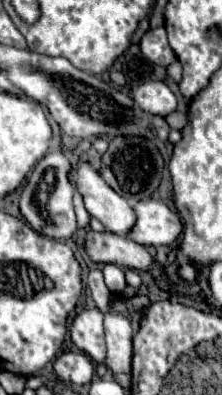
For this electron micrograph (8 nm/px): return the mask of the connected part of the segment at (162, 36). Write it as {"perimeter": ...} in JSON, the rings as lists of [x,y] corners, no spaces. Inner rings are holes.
{"perimeter":[[[156,27],[156,29],[150,29],[142,35],[142,41],[140,41],[140,47],[142,47],[142,53],[156,65],[160,67],[170,67],[174,61],[176,61],[176,55],[172,53],[172,47],[168,45],[168,39],[166,39],[166,29],[164,27]]]}

